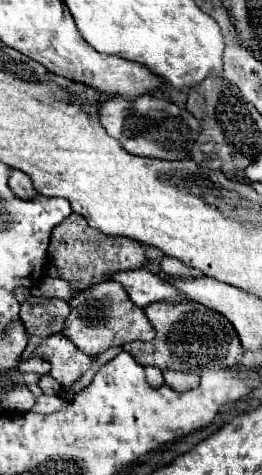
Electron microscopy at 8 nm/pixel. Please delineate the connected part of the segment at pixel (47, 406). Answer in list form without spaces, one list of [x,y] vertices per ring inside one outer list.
[[[42,394],[42,396],[36,398],[36,404],[34,404],[32,412],[50,414],[50,412],[54,412],[54,410],[60,410],[62,404],[64,404],[64,400],[62,400],[60,396],[46,396],[46,394]]]

